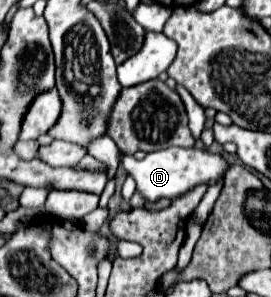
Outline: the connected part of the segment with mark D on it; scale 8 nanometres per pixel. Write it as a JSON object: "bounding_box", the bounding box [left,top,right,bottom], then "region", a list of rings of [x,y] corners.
{"bounding_box":[120,146,231,202],"region":[[[171,146],[157,152],[149,152],[143,160],[135,160],[133,156],[121,154],[120,164],[133,176],[133,180],[137,182],[137,192],[147,202],[157,202],[161,198],[169,198],[169,200],[179,198],[201,184],[213,186],[219,180],[223,180],[227,170],[231,168],[231,164],[221,154],[215,154],[207,148],[195,148],[195,146],[193,148]]]}

